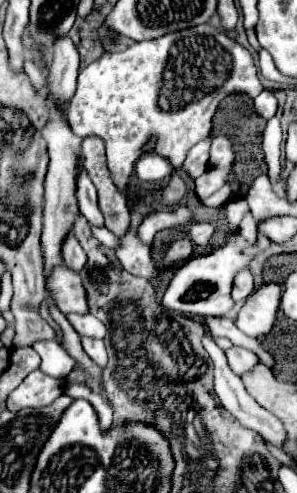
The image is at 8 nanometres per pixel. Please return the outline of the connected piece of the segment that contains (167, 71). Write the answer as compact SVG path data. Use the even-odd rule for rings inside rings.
M202 24L196 28L166 34L156 40L136 42L124 52L106 52L96 62L88 64L78 74L78 88L70 100L68 120L74 134L80 138L94 134L106 142L108 168L116 186L126 192L132 166L140 158L140 148L150 134L158 138L154 152L164 156L174 168L180 168L186 152L206 138L206 110L216 110L224 96L248 94L250 98L256 98L262 90L264 88L258 80L252 54L228 38L224 32Z

